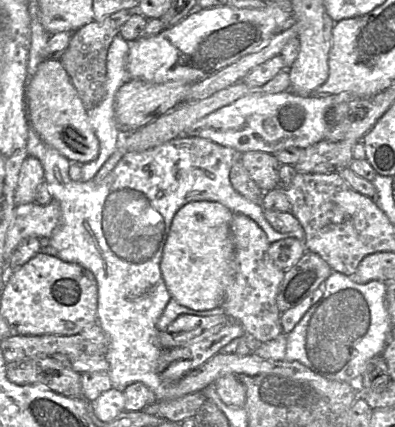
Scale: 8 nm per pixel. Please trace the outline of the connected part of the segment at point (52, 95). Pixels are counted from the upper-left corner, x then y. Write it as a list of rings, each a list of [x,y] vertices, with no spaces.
[[[43,60],[26,87],[27,119],[41,140],[70,163],[85,164],[99,151],[98,140],[89,124],[86,109],[60,60]]]

